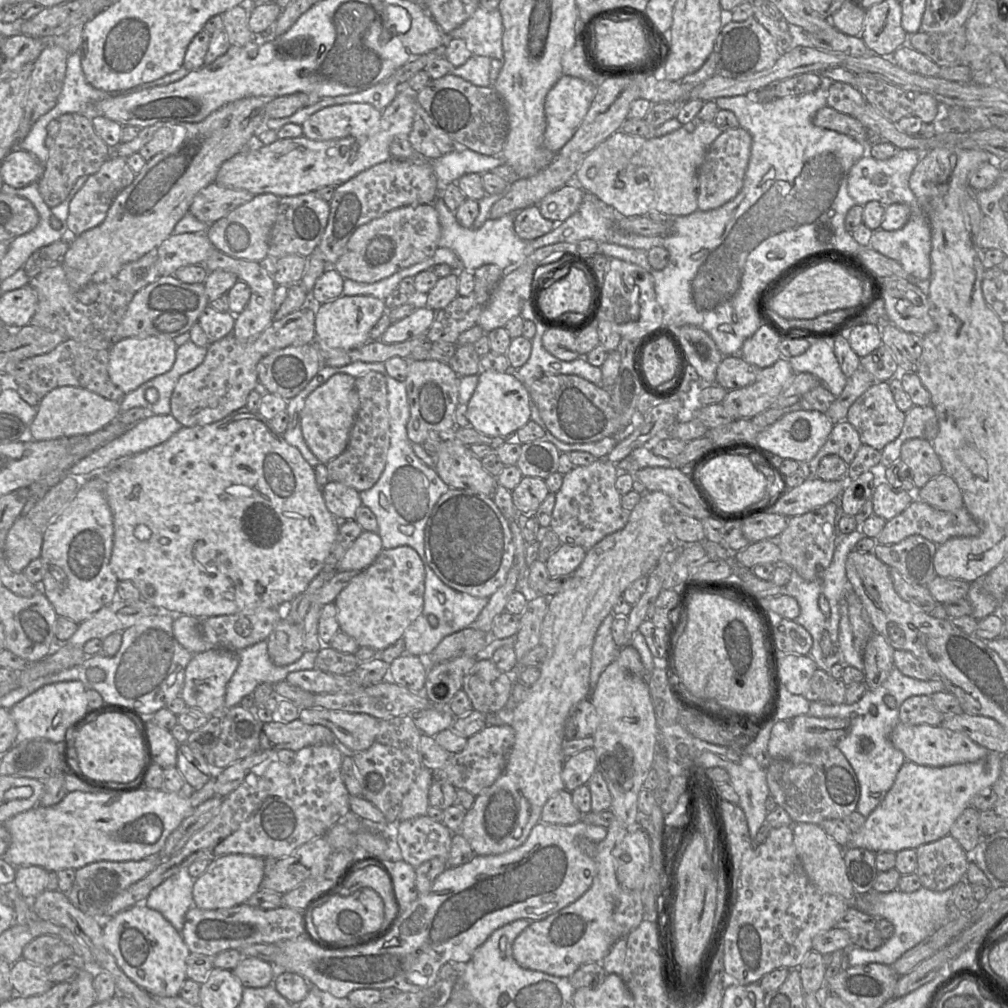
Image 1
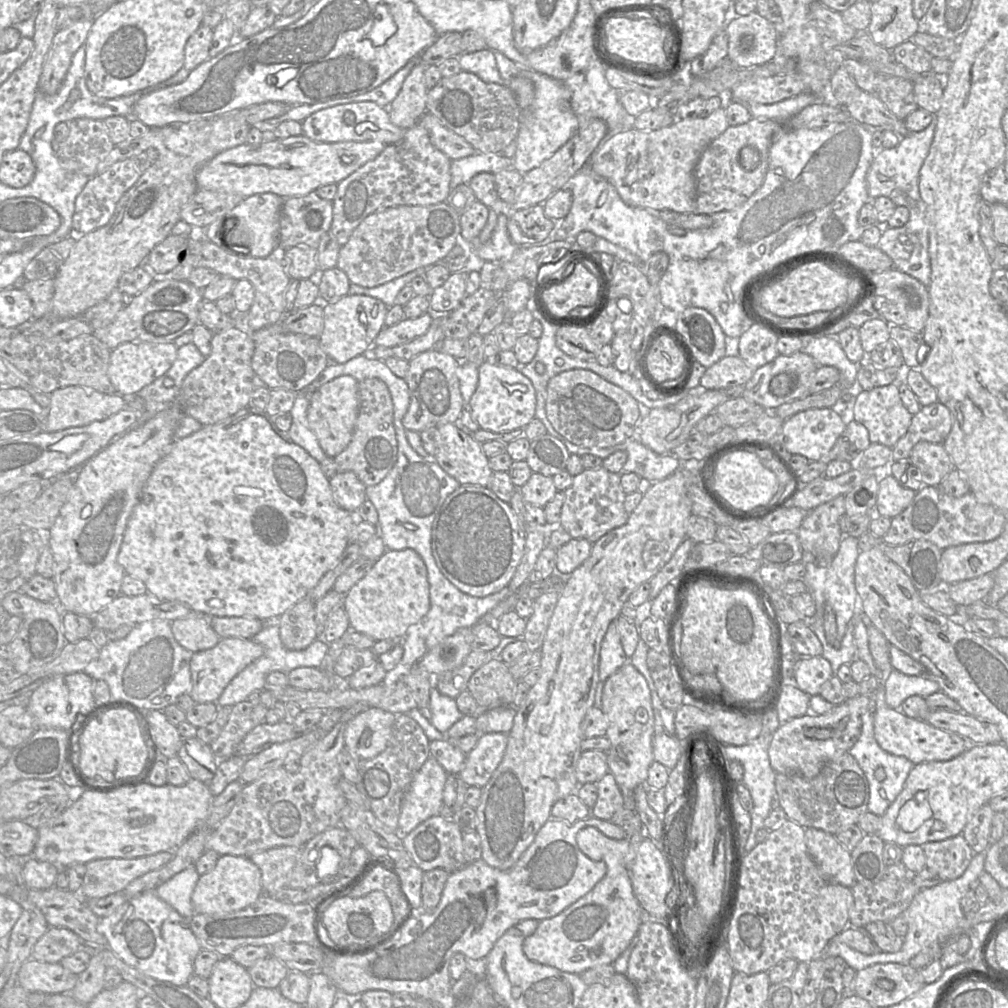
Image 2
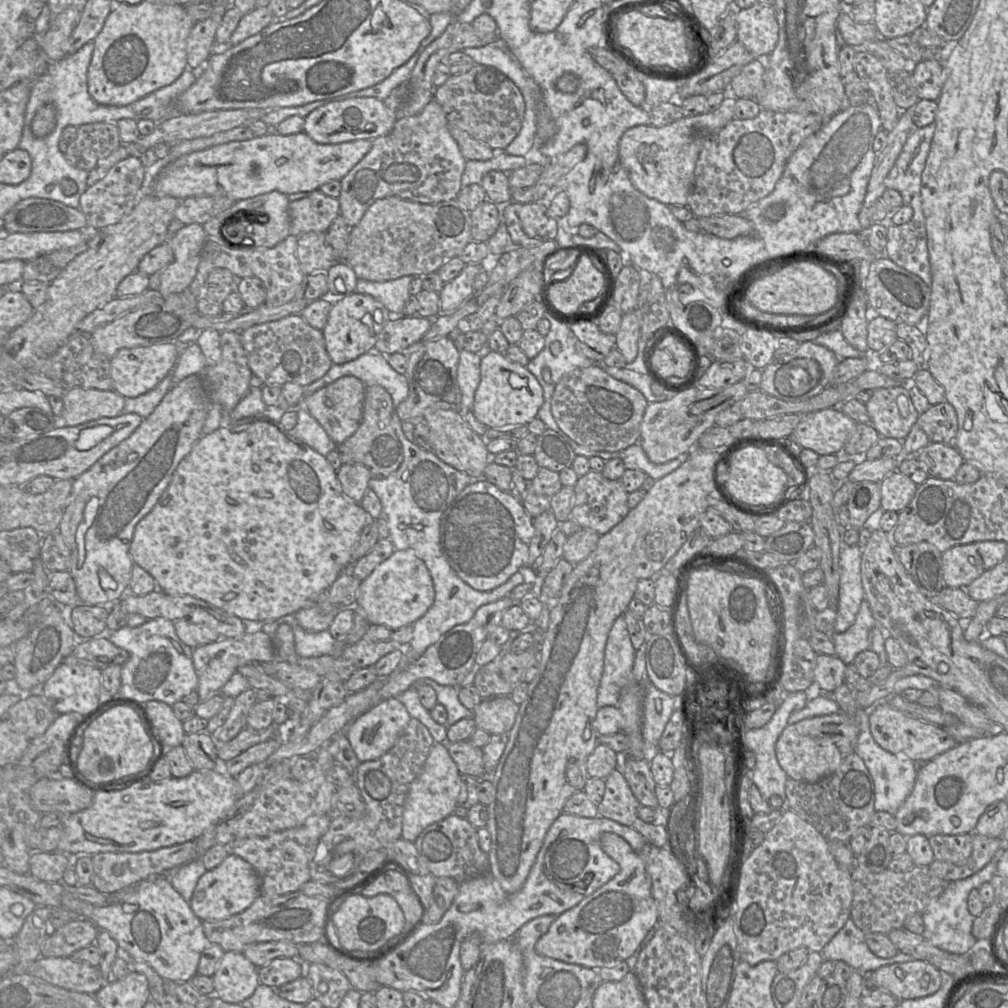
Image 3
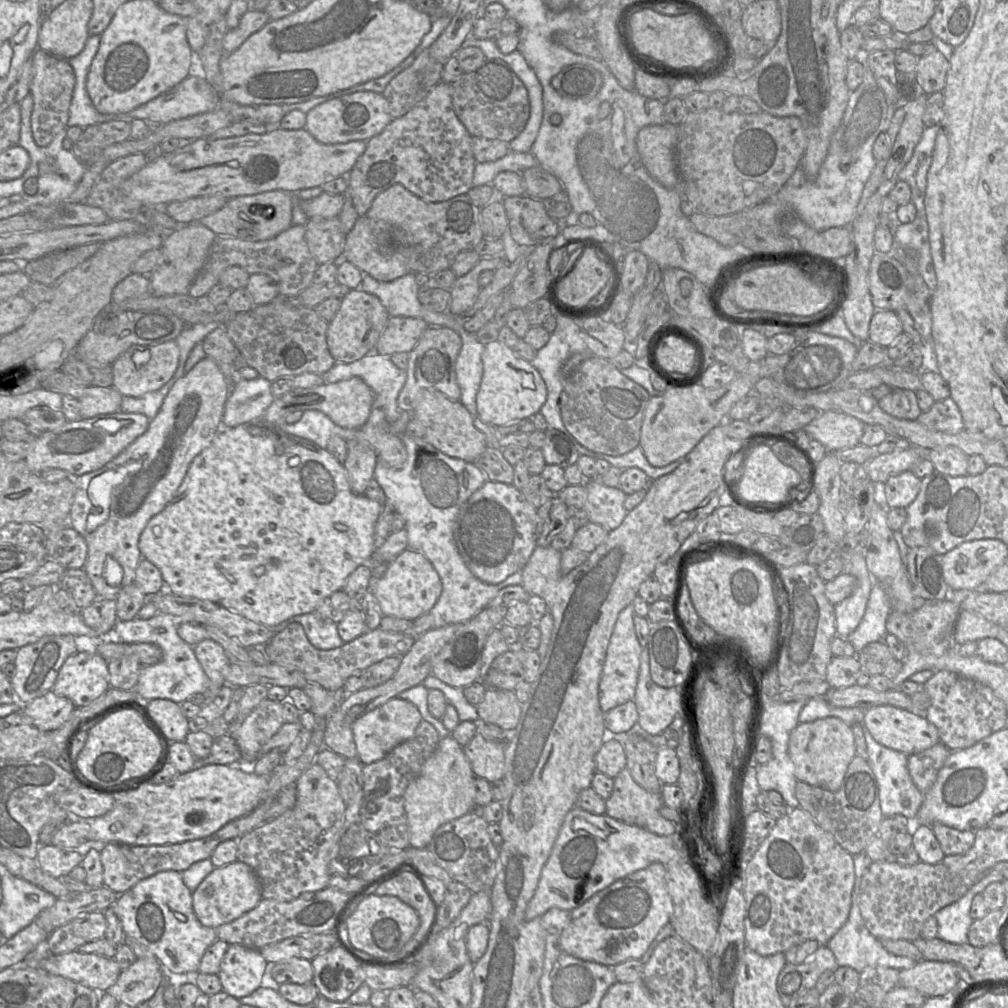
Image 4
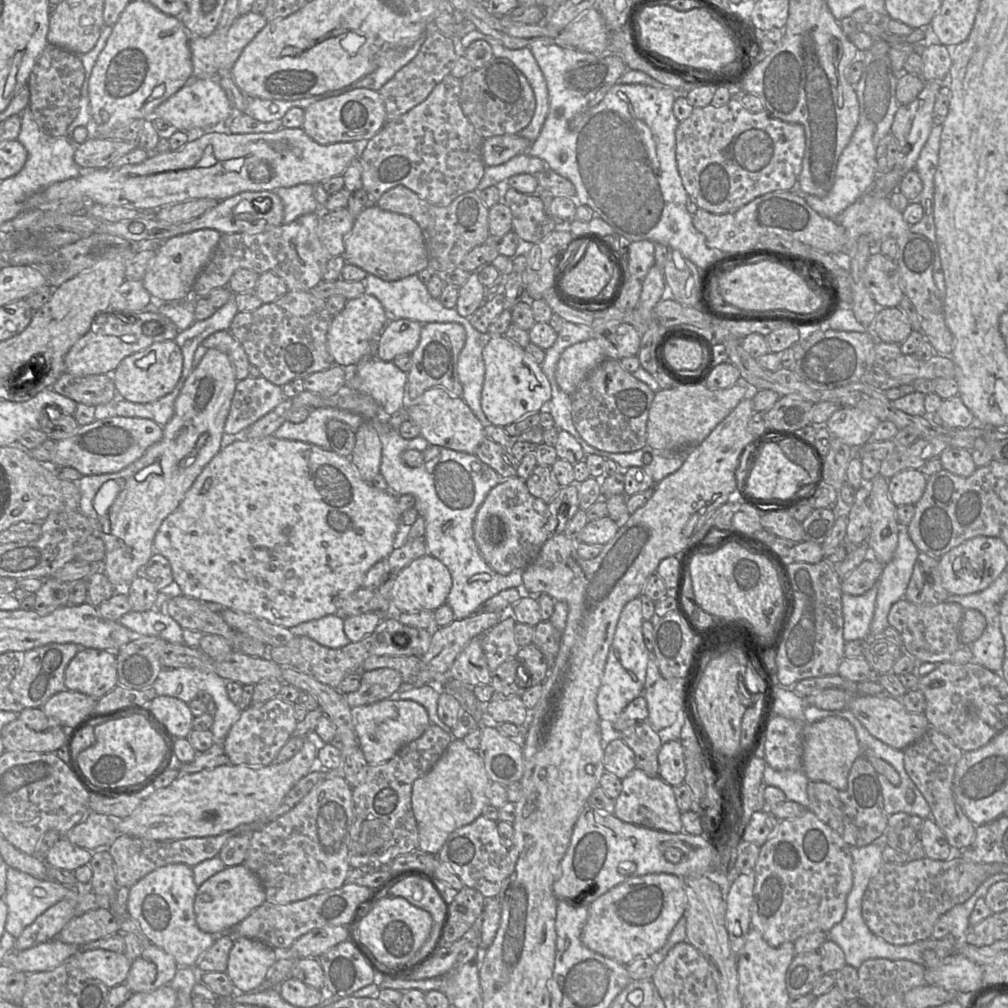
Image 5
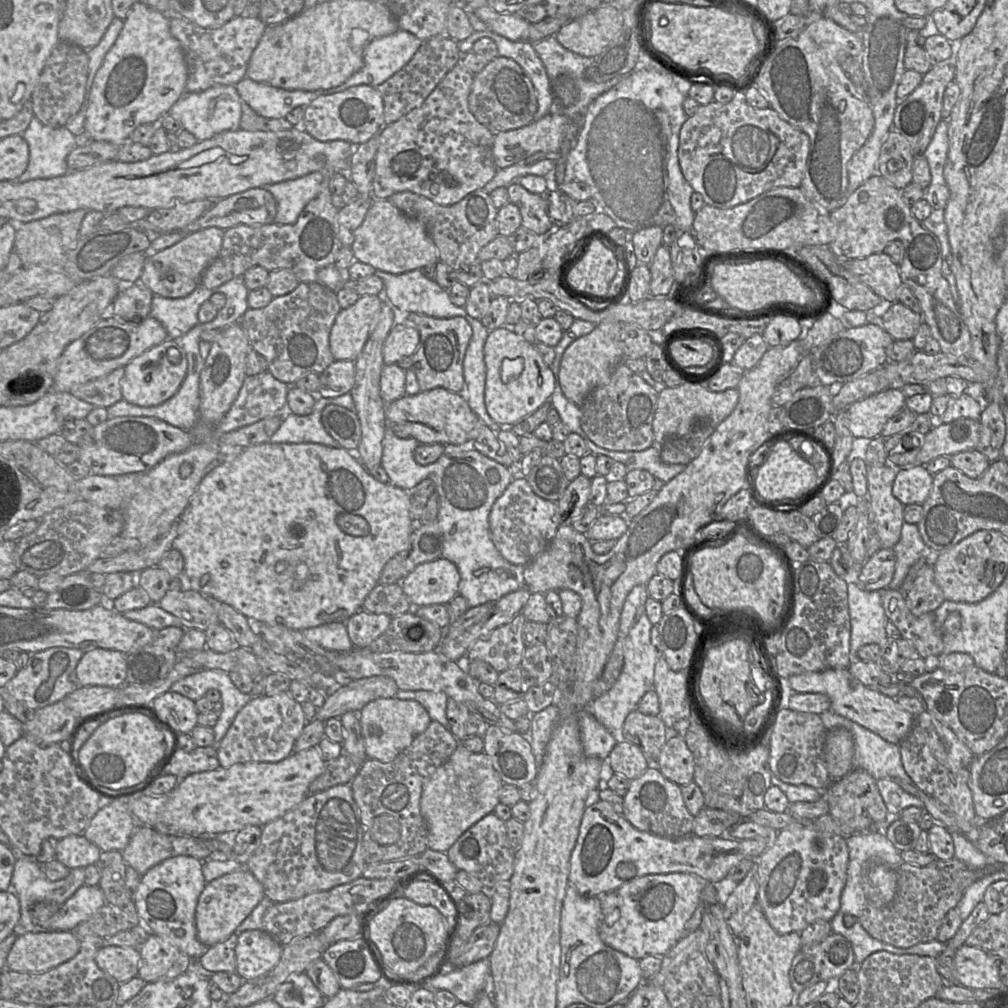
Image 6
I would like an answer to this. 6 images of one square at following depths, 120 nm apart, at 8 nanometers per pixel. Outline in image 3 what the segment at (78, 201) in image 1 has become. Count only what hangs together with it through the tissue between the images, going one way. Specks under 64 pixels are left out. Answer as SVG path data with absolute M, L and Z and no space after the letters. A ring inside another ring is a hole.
M128 156L116 163L102 179L85 190L80 197L79 209L87 219L89 230L99 230L116 224L133 209L139 198L145 172L146 168L138 156Z

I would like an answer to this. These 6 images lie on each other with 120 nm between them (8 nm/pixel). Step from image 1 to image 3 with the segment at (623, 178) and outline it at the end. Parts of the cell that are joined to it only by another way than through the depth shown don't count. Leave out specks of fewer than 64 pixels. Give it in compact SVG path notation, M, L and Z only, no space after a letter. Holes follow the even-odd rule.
M725 98L713 112L683 117L663 127L638 125L624 132L619 141L619 160L634 187L665 205L687 206L704 137L717 133L734 119L736 100Z

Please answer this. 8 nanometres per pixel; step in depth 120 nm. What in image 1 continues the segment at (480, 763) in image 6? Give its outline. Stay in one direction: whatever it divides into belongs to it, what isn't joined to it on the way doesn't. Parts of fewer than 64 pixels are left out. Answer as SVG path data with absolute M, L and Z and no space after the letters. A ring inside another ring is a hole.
M423 767L402 800L399 821L427 815L427 809L430 806L428 793L433 779L433 771Z

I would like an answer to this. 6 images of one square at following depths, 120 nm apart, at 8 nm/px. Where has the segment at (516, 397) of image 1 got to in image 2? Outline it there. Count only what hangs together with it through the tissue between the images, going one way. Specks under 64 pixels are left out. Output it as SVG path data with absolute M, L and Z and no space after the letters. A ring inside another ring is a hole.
M490 364L479 367L479 381L468 407L473 421L493 433L525 428L535 418L536 394L531 381L515 367Z

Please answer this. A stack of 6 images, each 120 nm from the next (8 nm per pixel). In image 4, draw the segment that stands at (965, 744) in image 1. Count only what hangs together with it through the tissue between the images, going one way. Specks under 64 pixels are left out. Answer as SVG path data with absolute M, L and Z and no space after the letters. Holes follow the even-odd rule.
M891 705L874 706L864 710L864 724L880 744L906 755L922 752L940 742L937 727L924 714Z

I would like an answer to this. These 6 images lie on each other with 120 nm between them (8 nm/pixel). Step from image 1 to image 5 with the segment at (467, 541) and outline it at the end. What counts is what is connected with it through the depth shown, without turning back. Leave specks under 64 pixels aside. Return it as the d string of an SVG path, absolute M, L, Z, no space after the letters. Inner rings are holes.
M518 476L503 479L492 488L479 507L473 523L474 540L485 562L495 572L506 575L517 569L525 569L537 557L547 534L548 504L530 494L525 480Z

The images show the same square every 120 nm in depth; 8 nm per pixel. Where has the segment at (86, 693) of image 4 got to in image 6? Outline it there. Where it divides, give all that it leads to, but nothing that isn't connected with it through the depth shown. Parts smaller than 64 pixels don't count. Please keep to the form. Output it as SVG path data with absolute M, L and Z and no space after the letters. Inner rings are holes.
M104 648L85 652L76 666L79 685L122 687L126 683L127 654Z

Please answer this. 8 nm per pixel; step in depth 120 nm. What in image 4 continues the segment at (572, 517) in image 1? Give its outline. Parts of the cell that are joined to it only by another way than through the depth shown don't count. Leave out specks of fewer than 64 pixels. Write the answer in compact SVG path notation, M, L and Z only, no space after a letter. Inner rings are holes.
M600 478L588 479L584 484L587 498L583 511L589 522L599 524L607 531L620 526L628 513L624 506L627 495L620 488L605 486Z

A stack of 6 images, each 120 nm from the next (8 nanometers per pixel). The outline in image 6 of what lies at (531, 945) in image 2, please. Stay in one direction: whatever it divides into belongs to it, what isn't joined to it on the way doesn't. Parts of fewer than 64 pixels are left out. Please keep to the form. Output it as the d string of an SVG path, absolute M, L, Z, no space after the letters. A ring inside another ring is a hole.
M690 873L650 874L635 877L618 889L601 895L601 940L607 946L637 960L647 956L663 957L684 936L686 922L701 903L705 883L698 875Z

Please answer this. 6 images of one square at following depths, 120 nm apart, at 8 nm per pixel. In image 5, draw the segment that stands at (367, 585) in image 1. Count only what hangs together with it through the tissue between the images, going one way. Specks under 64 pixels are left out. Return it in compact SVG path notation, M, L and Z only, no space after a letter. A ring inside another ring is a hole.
M424 555L404 567L396 577L390 593L394 613L434 611L446 603L452 587L452 577L448 568L437 558Z

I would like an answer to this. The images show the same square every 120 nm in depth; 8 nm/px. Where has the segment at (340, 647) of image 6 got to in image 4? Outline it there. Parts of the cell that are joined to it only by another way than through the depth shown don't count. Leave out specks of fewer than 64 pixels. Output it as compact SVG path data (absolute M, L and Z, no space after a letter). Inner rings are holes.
M316 612L293 616L276 626L268 626L273 633L283 631L289 624L300 624L309 640L317 649L330 650L338 648L344 644L337 629L337 623L322 618Z

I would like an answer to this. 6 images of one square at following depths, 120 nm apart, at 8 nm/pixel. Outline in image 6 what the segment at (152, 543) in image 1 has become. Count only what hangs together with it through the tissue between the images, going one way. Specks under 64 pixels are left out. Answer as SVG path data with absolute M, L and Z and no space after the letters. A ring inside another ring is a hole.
M268 441L243 449L231 460L218 462L206 474L177 521L177 536L173 541L173 549L183 555L184 572L190 580L192 590L232 606L252 622L264 622L271 626L283 626L298 631L333 621L346 623L350 616L361 610L366 596L378 584L385 564L405 548L413 532L415 522L411 518L410 492L390 482L377 481L358 459L342 447Z

